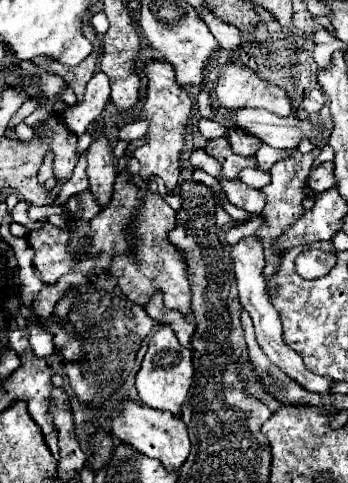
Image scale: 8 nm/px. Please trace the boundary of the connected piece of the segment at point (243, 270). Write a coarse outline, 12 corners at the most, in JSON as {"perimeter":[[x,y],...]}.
{"perimeter":[[254,236],[230,250],[242,308],[264,354],[302,388],[328,394],[330,376],[308,372],[282,338]]}

